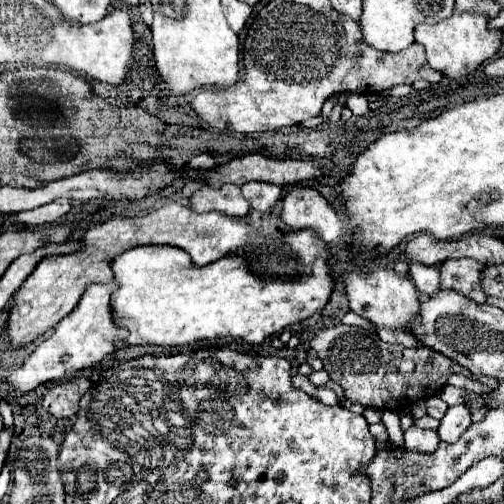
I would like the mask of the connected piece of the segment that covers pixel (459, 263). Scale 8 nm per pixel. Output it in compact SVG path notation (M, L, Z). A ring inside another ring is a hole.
M449 259L441 263L441 289L453 289L477 303L485 303L485 293L481 289L481 273L487 265L475 259Z

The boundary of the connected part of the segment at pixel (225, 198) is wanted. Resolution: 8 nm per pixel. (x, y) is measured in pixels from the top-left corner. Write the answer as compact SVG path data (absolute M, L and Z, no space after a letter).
M205 185L197 189L191 195L191 209L195 213L207 213L207 211L223 211L225 215L233 217L245 217L251 209L249 201L241 195L237 185L223 185L219 189Z

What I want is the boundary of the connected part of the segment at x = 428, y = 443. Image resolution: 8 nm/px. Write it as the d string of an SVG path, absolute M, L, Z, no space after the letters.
M411 425L405 431L405 449L409 451L421 451L421 453L429 453L435 451L439 443L439 435L433 429L421 429Z

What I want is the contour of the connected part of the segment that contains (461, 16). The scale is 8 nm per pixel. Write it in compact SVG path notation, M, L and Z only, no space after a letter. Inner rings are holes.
M453 13L435 25L417 25L415 41L425 45L427 61L433 69L447 77L463 77L475 71L485 59L493 57L501 45L501 31L487 27L487 17L481 13Z

